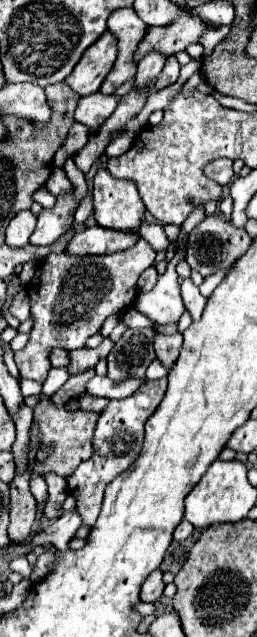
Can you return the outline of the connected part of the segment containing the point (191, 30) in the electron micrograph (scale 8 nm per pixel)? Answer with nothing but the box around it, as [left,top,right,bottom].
[135,16,213,62]

